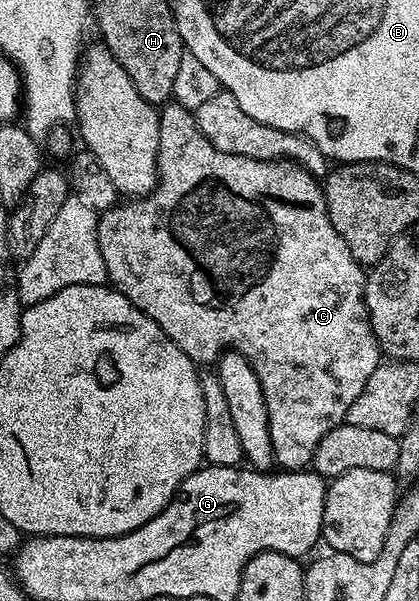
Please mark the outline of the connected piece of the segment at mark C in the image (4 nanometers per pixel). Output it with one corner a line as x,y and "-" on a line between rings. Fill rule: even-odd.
169,101
159,108
160,136
158,137
158,161
156,162
156,188
149,195
132,197
120,201
117,207
109,211
100,211
96,221
98,233
98,249
102,253
102,261
106,261
108,283
130,300
138,310
146,313
159,327
190,357
197,365
215,364
226,349
242,353
246,361
258,373
258,381
262,381
262,393
266,397
266,413
270,421
270,441
274,445
275,466
285,471
298,471
307,468
314,457
314,449
318,449
318,441
330,433
348,417
350,405
358,401
358,393
366,389
366,381
370,381
370,373
380,366
382,352
380,342
368,320
368,310
364,304
365,268
346,249
346,241
330,225
330,217
324,200
324,189
321,180
312,175
293,159
255,159
254,157
238,157
234,153
222,153
222,149
214,149
210,141
198,129
196,116
187,111
183,105

